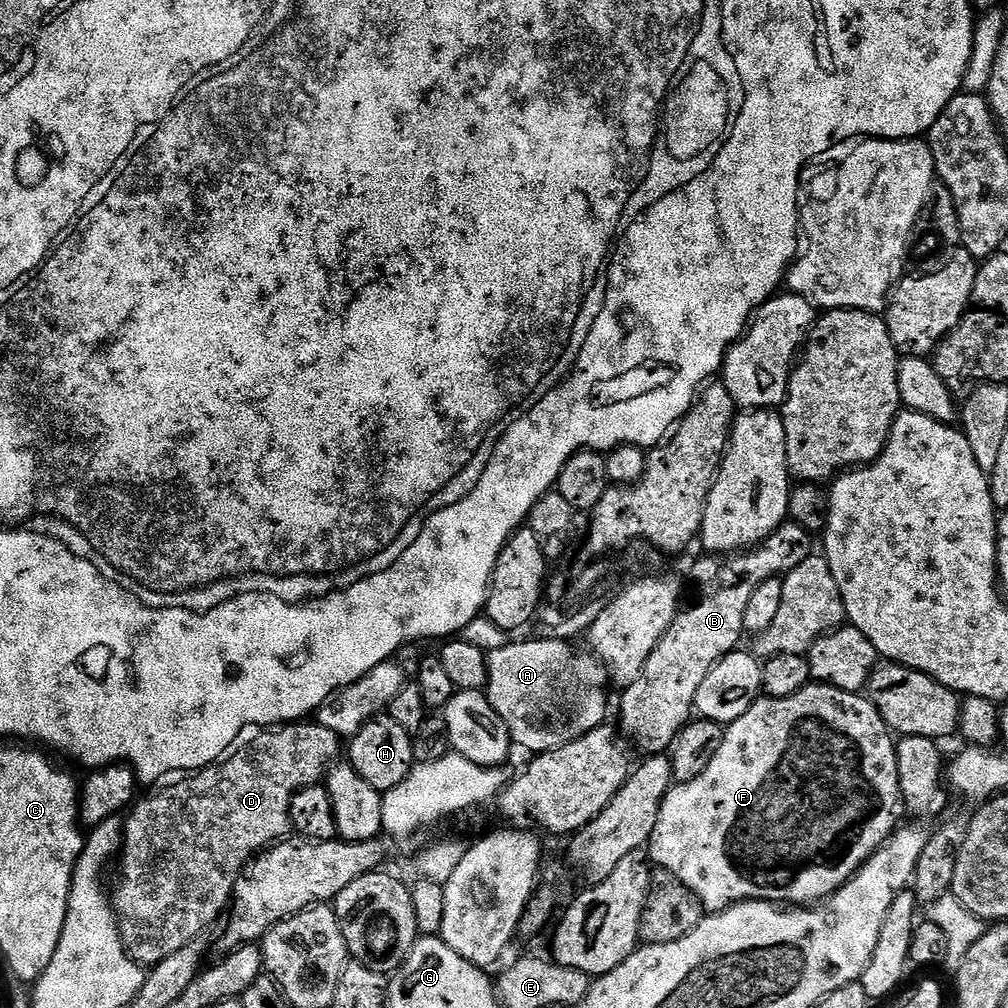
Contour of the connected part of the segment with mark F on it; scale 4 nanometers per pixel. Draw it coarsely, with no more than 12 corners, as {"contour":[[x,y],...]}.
{"contour":[[809,683],[724,729],[646,851],[705,913],[816,906],[901,823],[897,741]]}

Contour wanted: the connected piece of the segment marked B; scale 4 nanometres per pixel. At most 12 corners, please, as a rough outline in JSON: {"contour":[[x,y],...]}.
{"contour":[[785,522],[693,562],[677,612],[623,689],[619,731],[664,754],[696,691],[737,651],[750,594],[814,552]]}

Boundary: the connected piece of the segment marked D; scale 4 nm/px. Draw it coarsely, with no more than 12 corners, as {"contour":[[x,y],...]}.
{"contour":[[269,727],[137,799],[112,911],[155,966],[225,915],[342,756]]}

